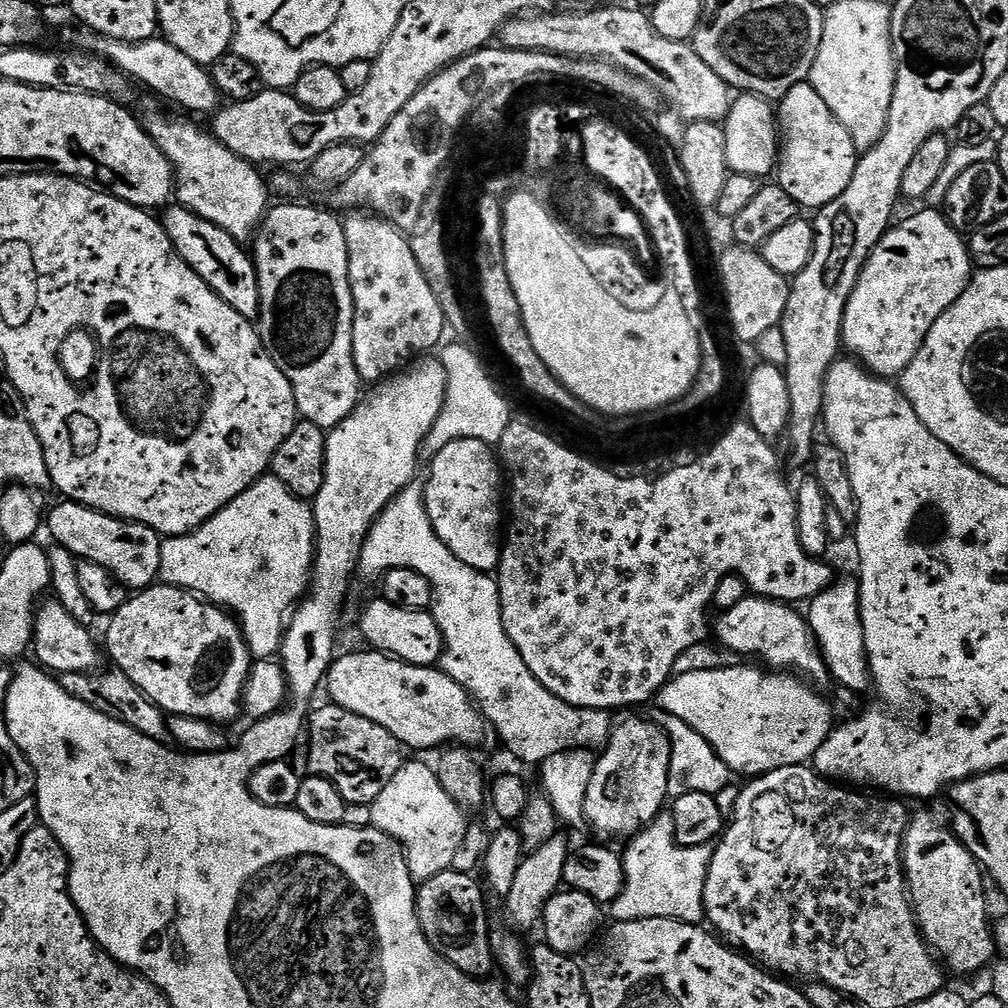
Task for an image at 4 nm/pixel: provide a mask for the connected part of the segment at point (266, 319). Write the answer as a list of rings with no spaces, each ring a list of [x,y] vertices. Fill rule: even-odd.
[[[280,202],[280,205],[269,207],[264,213],[264,221],[257,228],[254,239],[250,244],[250,255],[252,263],[256,265],[258,276],[258,290],[260,291],[260,318],[258,321],[258,331],[260,340],[264,344],[264,349],[274,358],[278,370],[286,374],[290,386],[294,390],[297,413],[303,419],[314,422],[319,428],[331,430],[337,428],[347,416],[355,410],[357,404],[362,399],[362,381],[358,370],[354,366],[354,302],[350,294],[350,278],[348,277],[348,251],[346,250],[346,238],[344,237],[344,225],[341,217],[331,216],[328,212],[323,212],[320,208],[307,208],[304,204],[292,204],[296,202]]]

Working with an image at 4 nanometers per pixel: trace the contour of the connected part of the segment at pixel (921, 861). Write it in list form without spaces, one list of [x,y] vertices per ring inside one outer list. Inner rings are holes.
[[[924,810],[911,815],[902,853],[905,881],[917,924],[929,947],[948,962],[950,970],[972,974],[997,955],[994,924],[988,921],[986,876],[955,833],[944,828]]]

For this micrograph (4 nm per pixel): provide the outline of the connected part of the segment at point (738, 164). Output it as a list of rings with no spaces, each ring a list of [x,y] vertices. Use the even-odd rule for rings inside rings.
[[[740,94],[733,99],[730,110],[722,121],[726,162],[729,173],[746,174],[768,178],[777,171],[780,136],[778,135],[778,112],[763,96]]]

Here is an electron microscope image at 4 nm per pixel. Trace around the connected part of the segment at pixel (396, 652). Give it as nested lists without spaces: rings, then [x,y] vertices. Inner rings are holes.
[[[375,598],[364,608],[360,616],[360,632],[369,649],[393,656],[414,666],[431,668],[437,663],[436,659],[446,652],[446,636],[442,624],[435,620],[431,611],[415,612],[402,606],[394,606],[382,598]]]

